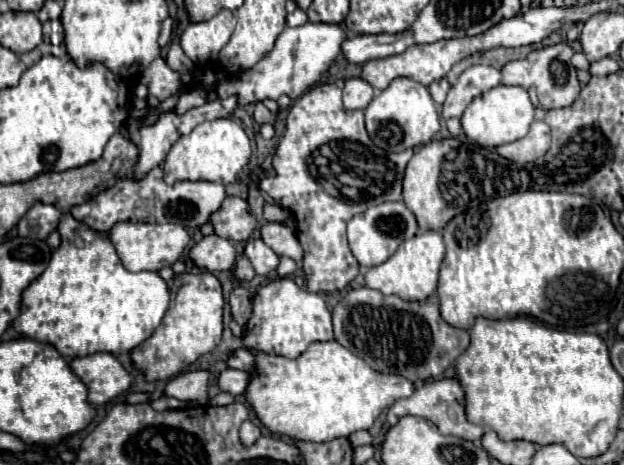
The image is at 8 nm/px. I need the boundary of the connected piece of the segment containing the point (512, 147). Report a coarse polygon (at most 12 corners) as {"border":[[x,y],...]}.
{"border":[[534,120],[524,138],[498,146],[496,152],[518,164],[544,156],[550,126]]}

